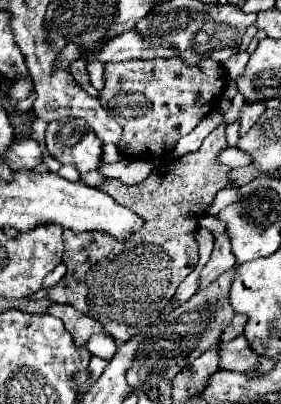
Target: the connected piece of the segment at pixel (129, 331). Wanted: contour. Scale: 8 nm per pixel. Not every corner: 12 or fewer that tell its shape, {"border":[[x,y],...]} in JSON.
{"border":[[225,125],[137,183],[99,185],[143,227],[63,231],[47,291],[115,341],[195,269],[197,221],[229,167]]}

